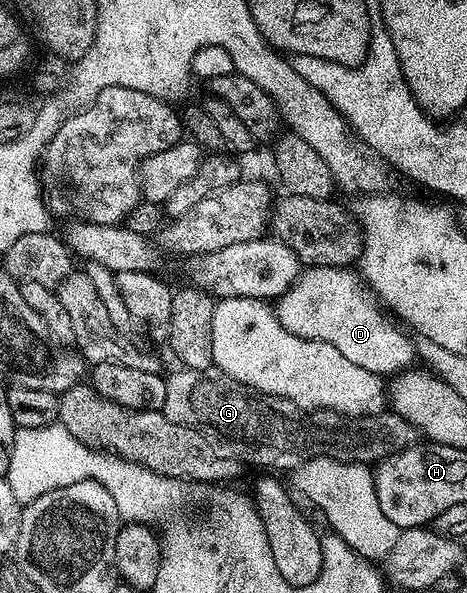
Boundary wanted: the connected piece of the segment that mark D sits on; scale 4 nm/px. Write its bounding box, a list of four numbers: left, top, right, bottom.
[275,267,414,378]

